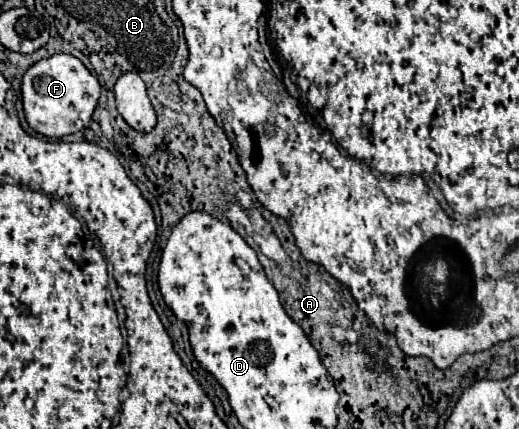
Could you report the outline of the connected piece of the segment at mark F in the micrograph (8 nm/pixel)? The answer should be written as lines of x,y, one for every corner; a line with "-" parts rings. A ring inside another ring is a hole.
53,54
51,58
39,60
23,74
21,90
27,124
47,138
61,138
83,130
91,122
101,88
99,80
79,58
71,54

